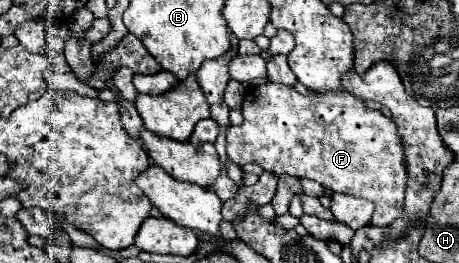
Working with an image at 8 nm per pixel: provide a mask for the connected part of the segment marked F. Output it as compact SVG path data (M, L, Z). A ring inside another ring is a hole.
M267 81L261 87L249 89L247 95L245 95L241 113L243 113L245 121L239 127L231 127L227 131L227 157L233 163L237 163L237 165L257 163L263 169L267 169L271 173L277 173L277 175L287 173L287 175L293 175L293 177L307 177L307 179L313 179L313 181L317 181L317 183L321 183L321 185L325 185L325 187L329 187L333 191L347 193L347 195L353 195L353 197L369 199L369 201L375 203L375 213L373 213L373 219L371 219L373 225L389 225L389 223L393 223L395 219L401 217L401 213L403 213L403 197L405 197L405 189L407 189L407 169L405 169L407 163L405 163L405 157L403 157L403 141L399 141L399 129L397 129L397 125L395 125L395 121L391 117L385 117L381 111L367 109L363 101L359 101L357 97L353 97L345 89L335 91L335 93L309 93L309 95L301 95L293 87L283 87L283 85L273 83L273 81Z

